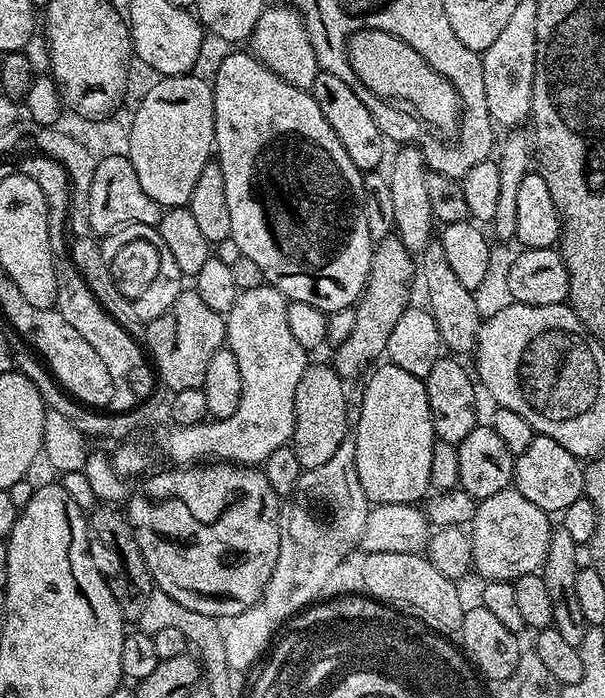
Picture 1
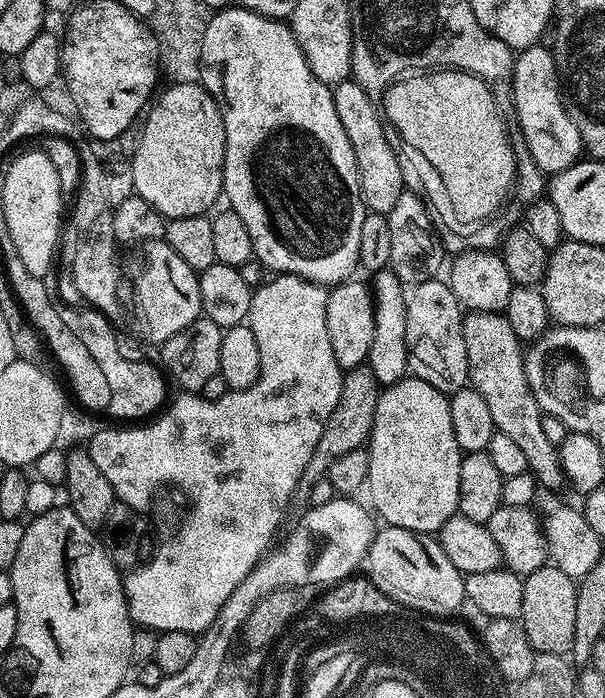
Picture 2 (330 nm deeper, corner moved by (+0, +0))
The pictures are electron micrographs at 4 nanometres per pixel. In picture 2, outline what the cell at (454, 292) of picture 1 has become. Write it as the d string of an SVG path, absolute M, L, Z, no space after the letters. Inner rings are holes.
M468 312L462 326L462 338L466 338L466 362L470 386L486 398L486 406L494 418L497 432L507 434L524 453L528 471L536 478L541 489L560 492L566 488L566 473L560 461L557 444L546 439L542 430L542 418L538 398L530 390L530 382L524 369L525 349L514 334L507 316L498 312Z

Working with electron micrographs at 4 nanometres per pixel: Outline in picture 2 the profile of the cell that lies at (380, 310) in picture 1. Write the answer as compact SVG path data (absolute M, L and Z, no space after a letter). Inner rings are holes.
M361 366L359 368L350 368L344 372L344 381L342 382L342 394L338 394L338 406L334 406L334 414L330 414L330 418L326 422L326 426L322 430L322 438L318 438L318 446L314 446L314 454L310 454L310 462L306 462L306 470L302 470L302 478L298 478L298 486L296 487L296 495L294 497L295 507L300 507L300 510L307 509L309 507L310 501L308 499L312 496L312 491L319 486L320 480L322 481L327 477L330 466L334 466L334 462L338 462L338 458L342 458L342 454L350 454L350 450L358 450L359 448L364 448L368 443L368 438L372 434L372 427L374 426L374 410L378 406L378 398L380 397L382 388L381 385L377 384L374 374L366 366Z

